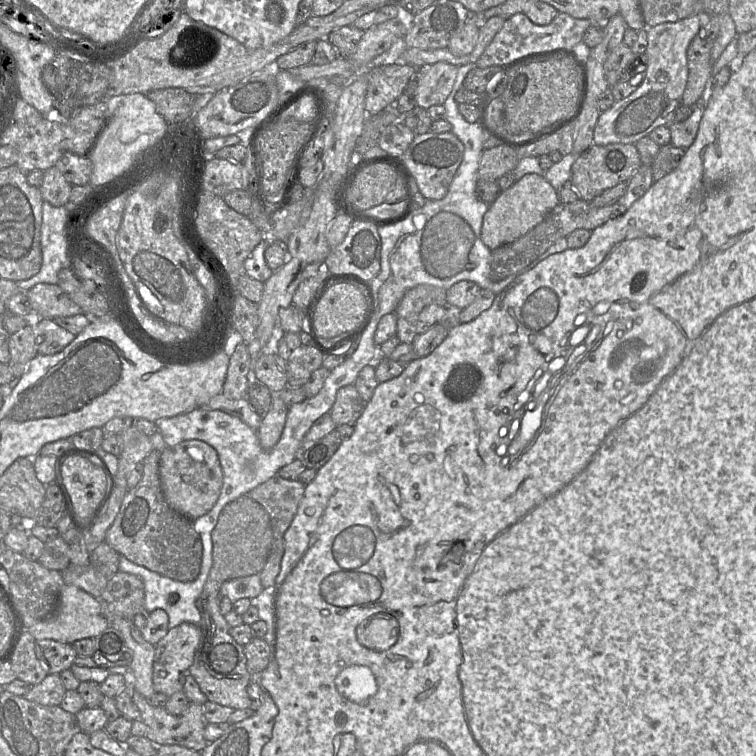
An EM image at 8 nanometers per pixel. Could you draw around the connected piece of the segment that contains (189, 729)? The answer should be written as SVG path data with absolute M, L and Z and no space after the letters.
M137 691L132 699L148 726L147 738L156 746L180 745L199 752L207 746L202 705L190 702L182 714L172 715L164 707L150 704Z

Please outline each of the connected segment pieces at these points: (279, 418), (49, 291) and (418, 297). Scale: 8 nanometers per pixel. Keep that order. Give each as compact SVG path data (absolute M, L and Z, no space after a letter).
M271 392L272 402L268 413L262 418L257 430L258 439L263 449L273 448L279 441L288 413L288 406L281 397L281 392Z
M38 283L27 291L31 308L42 318L82 314L82 309L74 303L57 284Z
M418 285L404 294L394 313L397 317L396 335L401 343L413 340L437 324L447 303L447 290Z

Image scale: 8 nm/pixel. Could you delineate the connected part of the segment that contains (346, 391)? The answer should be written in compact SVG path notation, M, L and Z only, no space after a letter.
M347 385L337 391L335 402L329 412L336 426L355 425L366 407L355 386Z

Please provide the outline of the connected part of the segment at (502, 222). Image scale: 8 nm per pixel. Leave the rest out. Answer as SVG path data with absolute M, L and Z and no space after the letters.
M524 175L514 184L501 191L483 216L481 240L490 249L509 244L532 230L559 204L558 192L541 175Z

